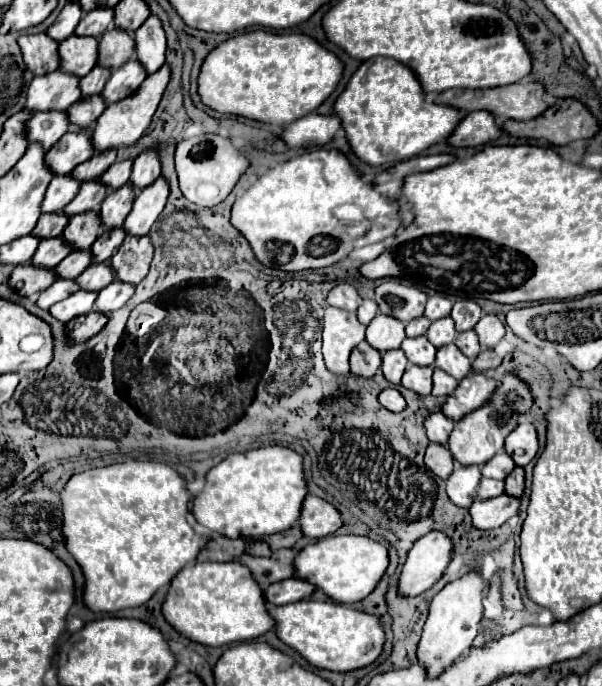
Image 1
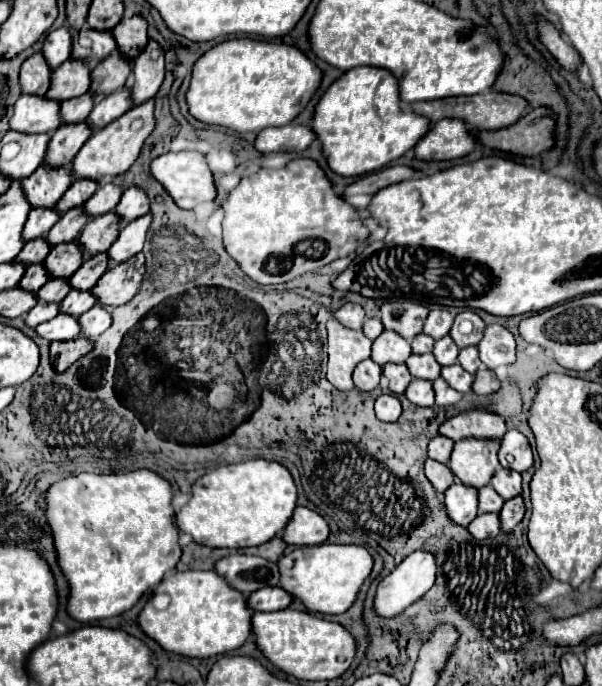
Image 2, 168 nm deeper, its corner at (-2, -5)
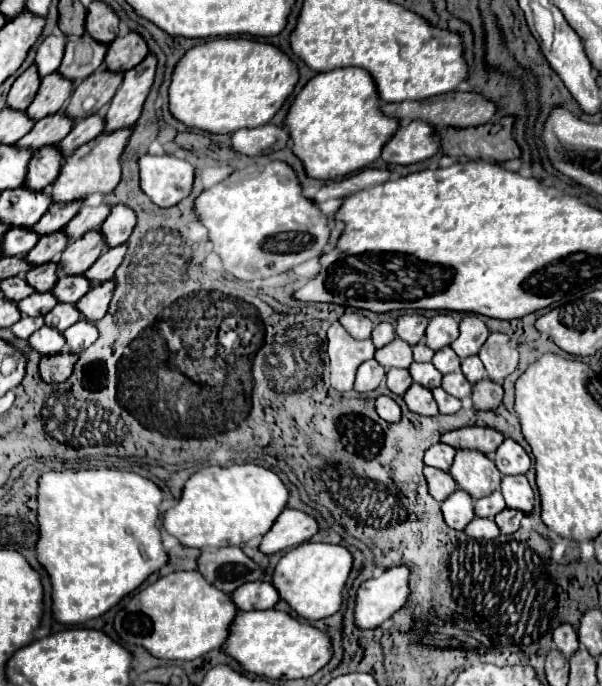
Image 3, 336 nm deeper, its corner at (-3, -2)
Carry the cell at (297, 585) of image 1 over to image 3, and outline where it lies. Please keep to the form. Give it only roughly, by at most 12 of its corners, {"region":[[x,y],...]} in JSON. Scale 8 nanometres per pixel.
{"region":[[252,582],[232,592],[238,610],[268,610],[278,602],[270,582]]}

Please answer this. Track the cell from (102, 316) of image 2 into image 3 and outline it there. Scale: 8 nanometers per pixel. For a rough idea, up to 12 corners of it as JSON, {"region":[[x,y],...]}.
{"region":[[92,322],[64,330],[66,350],[80,354],[98,338]]}

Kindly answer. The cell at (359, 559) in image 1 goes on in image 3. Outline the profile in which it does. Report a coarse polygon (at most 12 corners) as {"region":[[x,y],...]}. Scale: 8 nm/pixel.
{"region":[[304,542],[272,584],[298,616],[332,616],[352,568],[344,546]]}

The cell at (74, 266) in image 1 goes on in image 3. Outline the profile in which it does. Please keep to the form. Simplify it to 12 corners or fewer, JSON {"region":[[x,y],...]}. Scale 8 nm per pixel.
{"region":[[34,292],[18,302],[24,316],[36,318],[56,306],[56,298]]}

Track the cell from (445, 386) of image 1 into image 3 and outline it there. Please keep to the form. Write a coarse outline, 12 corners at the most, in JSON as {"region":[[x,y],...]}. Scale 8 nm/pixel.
{"region":[[434,388],[434,400],[440,414],[456,414],[462,402]]}

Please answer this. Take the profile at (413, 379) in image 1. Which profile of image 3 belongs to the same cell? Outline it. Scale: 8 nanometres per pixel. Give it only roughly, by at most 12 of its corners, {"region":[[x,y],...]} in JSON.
{"region":[[412,384],[404,394],[410,412],[436,416],[438,406],[428,388]]}

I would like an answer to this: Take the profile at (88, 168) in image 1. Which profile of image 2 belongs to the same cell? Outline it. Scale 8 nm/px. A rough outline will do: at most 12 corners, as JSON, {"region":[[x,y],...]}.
{"region":[[75,179],[55,205],[59,213],[83,205],[99,183]]}

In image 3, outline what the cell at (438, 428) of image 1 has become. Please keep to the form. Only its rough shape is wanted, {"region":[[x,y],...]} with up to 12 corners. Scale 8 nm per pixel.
{"region":[[438,442],[426,450],[426,466],[448,472],[456,450]]}

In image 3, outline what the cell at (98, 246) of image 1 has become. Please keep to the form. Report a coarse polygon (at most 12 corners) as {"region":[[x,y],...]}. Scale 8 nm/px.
{"region":[[60,276],[52,294],[76,304],[88,292],[84,276]]}

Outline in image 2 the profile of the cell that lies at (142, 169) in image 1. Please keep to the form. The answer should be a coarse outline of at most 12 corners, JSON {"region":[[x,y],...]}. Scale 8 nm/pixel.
{"region":[[127,187],[115,213],[127,223],[149,211],[147,193]]}

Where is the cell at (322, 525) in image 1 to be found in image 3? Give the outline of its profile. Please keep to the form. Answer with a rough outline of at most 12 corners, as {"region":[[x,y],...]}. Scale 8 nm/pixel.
{"region":[[284,510],[258,550],[272,556],[318,532],[312,516]]}

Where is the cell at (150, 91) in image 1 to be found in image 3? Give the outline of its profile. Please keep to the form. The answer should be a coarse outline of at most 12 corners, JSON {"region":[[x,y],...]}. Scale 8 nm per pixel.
{"region":[[132,128],[100,134],[60,168],[52,200],[110,194]]}

